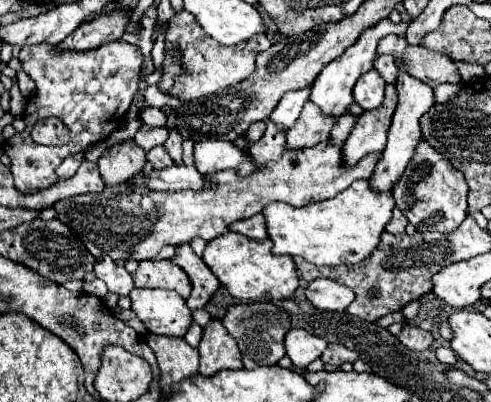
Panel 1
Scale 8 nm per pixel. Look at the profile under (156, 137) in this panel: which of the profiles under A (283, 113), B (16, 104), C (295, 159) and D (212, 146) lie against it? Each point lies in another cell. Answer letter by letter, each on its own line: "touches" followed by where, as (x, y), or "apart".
A: apart
B: apart
C: apart
D: apart

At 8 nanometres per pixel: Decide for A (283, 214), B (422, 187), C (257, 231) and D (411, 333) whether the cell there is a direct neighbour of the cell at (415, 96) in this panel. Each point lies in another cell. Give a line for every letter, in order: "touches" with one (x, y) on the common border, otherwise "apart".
A: touches (377, 189)
B: touches (407, 163)
C: apart
D: apart

